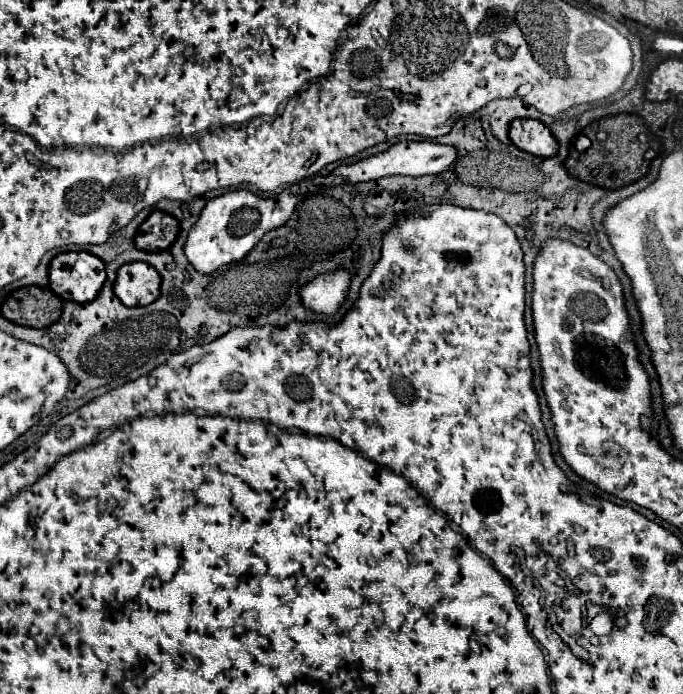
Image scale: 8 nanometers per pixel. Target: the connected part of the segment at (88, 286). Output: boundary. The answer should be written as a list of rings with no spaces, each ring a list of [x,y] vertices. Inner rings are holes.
[[[63,252],[51,260],[49,288],[63,300],[95,300],[105,284],[105,262],[89,252]]]

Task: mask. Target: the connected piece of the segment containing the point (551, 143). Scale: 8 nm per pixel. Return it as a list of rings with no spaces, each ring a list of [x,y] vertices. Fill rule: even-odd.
[[[513,120],[509,128],[509,138],[519,150],[525,150],[529,154],[543,158],[557,156],[557,138],[549,130],[549,126],[539,120]]]

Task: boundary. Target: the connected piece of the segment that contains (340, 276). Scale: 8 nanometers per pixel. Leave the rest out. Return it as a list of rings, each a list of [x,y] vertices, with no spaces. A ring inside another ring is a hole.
[[[343,268],[317,276],[299,290],[301,304],[305,304],[305,308],[315,314],[335,316],[349,294],[349,282],[351,276],[347,276]]]

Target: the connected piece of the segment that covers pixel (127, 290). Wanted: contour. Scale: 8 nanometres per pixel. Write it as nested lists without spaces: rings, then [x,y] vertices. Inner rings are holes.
[[[147,262],[123,264],[117,272],[115,294],[125,306],[147,306],[159,298],[161,276]]]

